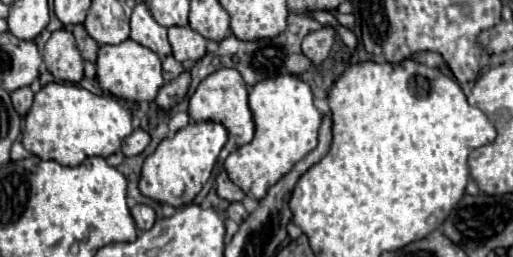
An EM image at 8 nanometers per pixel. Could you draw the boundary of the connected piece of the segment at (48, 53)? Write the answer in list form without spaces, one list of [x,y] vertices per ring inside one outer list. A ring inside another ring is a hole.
[[[58,29],[44,45],[44,65],[56,81],[78,83],[84,77],[84,59],[68,29]]]

